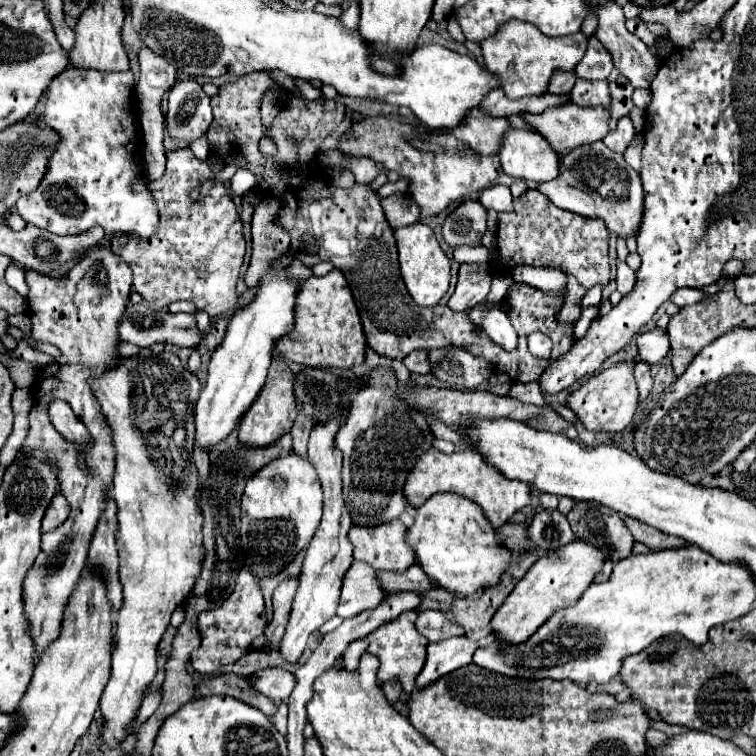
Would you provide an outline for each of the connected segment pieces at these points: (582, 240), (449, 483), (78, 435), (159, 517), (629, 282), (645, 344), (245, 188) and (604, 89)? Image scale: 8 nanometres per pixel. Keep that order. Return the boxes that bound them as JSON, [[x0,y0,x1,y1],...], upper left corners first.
[[492,190,610,290],[404,448,530,528],[48,402,88,450],[92,350,204,748],[616,260,636,296],[636,332,668,366],[230,170,254,196],[570,78,610,106]]

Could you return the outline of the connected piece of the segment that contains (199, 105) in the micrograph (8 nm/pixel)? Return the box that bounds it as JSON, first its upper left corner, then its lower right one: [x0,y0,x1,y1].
[166,80,212,146]

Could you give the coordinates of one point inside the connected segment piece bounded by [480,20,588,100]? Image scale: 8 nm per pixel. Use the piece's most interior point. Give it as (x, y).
(518, 56)

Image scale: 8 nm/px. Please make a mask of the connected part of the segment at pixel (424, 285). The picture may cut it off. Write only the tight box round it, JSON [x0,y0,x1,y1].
[396,222,450,308]

